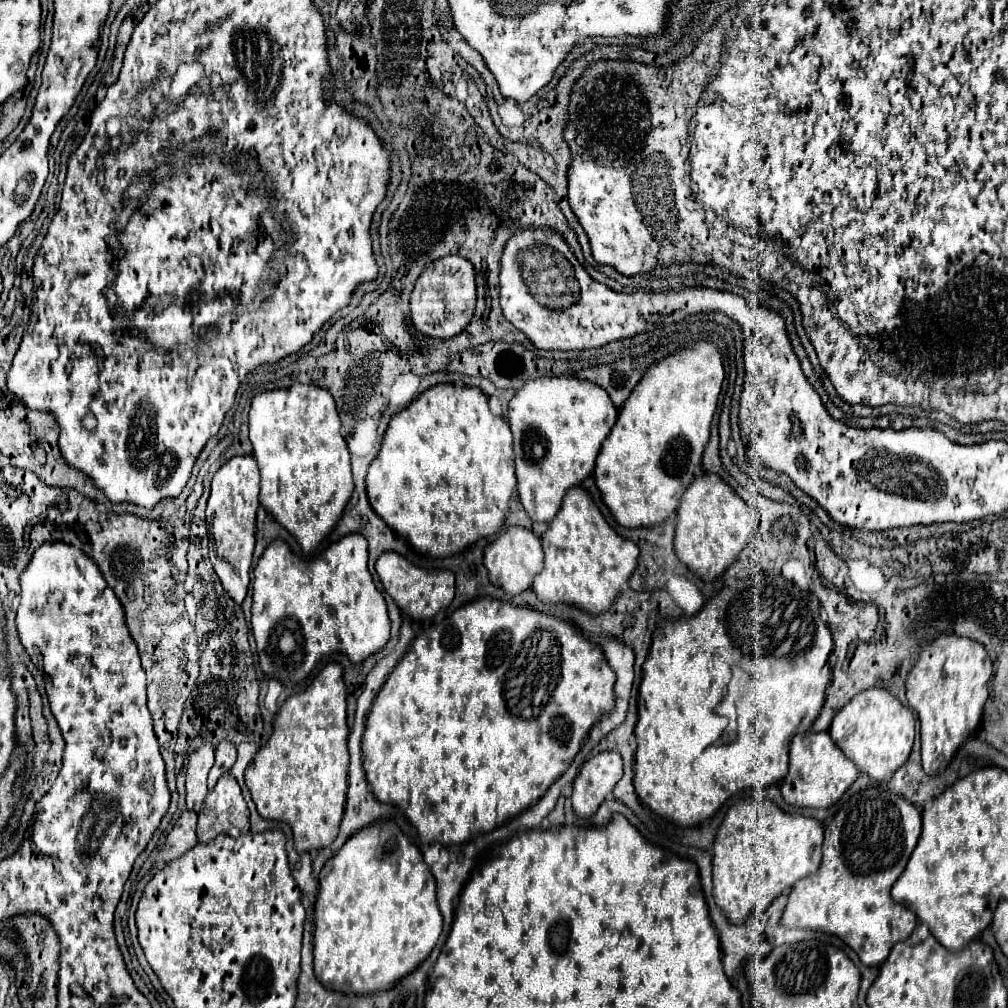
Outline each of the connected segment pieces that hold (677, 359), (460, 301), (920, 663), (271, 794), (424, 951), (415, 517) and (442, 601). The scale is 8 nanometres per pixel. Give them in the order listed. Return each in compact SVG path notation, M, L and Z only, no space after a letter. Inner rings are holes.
M709 340L693 342L691 346L669 354L649 366L629 402L619 410L617 422L605 438L595 464L595 482L603 494L603 502L613 512L615 520L625 528L649 528L667 520L679 506L685 488L693 482L695 470L701 466L705 442L709 442L711 422L717 410L721 386L725 380L723 356L717 344Z
M445 256L429 264L411 292L411 322L427 338L449 340L465 330L475 310L475 270L461 256Z
M941 634L937 640L933 640L929 646L925 646L919 654L917 664L911 668L907 676L907 704L913 708L921 722L921 758L923 758L923 770L927 774L941 774L947 764L951 762L955 750L969 738L969 734L979 730L983 704L989 698L989 678L993 674L993 662L979 642L971 638L961 638L955 634Z
M337 662L327 664L311 682L311 686L299 694L289 696L273 720L273 734L265 746L261 746L253 762L245 770L245 784L253 796L257 812L267 820L287 822L295 834L295 850L321 850L331 846L339 834L339 824L345 810L347 794L347 750L349 726L345 722L345 682L343 668Z
M385 818L385 822L377 822L377 826L357 830L319 874L319 892L315 900L315 974L331 990L345 994L375 994L389 990L431 954L441 926L443 920L435 900L435 878L429 866L397 822Z
M437 384L427 388L407 408L393 414L381 450L367 472L369 504L415 550L433 558L445 558L483 536L495 534L503 526L509 500L517 490L513 458L511 430L501 416L489 412L487 396L479 388Z
M393 552L381 554L381 558L375 564L375 570L385 592L395 600L401 612L417 622L435 616L441 608L449 606L455 596L455 574L451 570L423 570L413 566L405 556Z

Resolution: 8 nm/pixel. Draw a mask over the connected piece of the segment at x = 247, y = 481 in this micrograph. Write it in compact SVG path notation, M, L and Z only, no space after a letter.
M235 456L229 462L225 462L217 474L213 476L211 484L211 496L207 504L207 536L209 536L209 560L225 588L225 592L241 604L247 596L249 588L249 572L251 572L251 558L253 558L253 546L255 546L255 530L257 530L257 520L255 512L259 508L259 468L257 462L251 456Z

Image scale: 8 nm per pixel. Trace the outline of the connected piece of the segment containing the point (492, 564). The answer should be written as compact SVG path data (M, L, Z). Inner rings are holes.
M511 526L485 548L483 564L489 570L489 580L495 586L503 588L509 594L521 594L523 590L531 588L533 576L537 574L537 570L543 568L541 540L539 540L539 536L535 536L531 530L527 530L523 526Z

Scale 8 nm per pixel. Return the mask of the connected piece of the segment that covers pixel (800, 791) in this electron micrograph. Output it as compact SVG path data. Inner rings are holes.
M809 732L795 736L789 750L789 772L781 780L781 794L787 804L807 808L829 808L857 780L857 766L837 748L829 732Z

